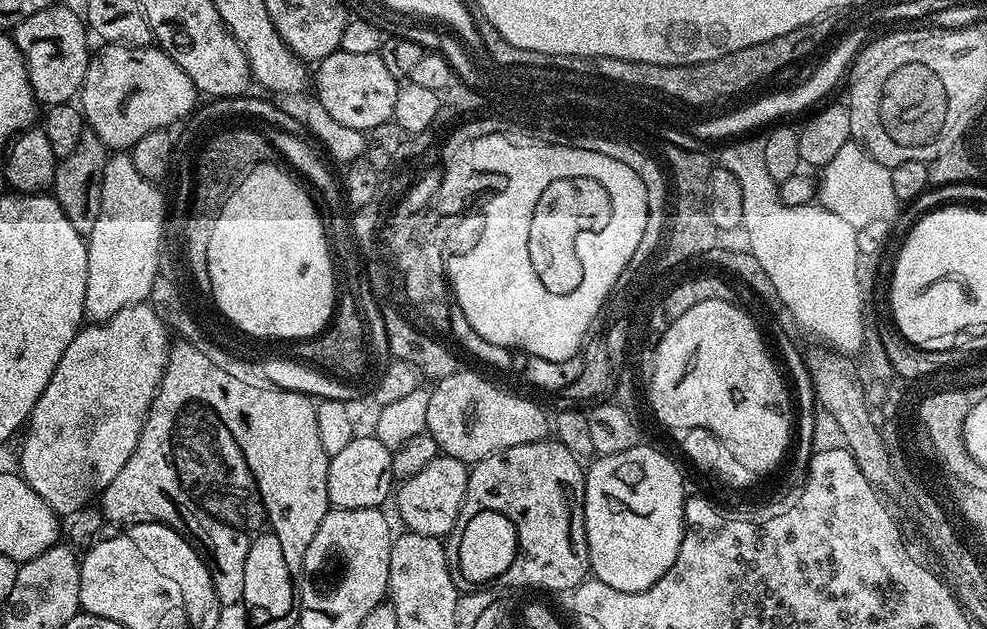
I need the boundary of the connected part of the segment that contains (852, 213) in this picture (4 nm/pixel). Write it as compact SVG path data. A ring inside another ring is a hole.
M850 142L846 146L842 146L842 150L838 150L830 163L828 163L818 176L818 200L824 205L826 210L830 210L834 214L838 214L838 218L850 222L850 226L858 229L871 221L878 219L886 219L891 221L898 207L898 201L894 194L893 183L891 182L891 174L888 167L882 162L878 162L871 156L868 151L855 142Z

